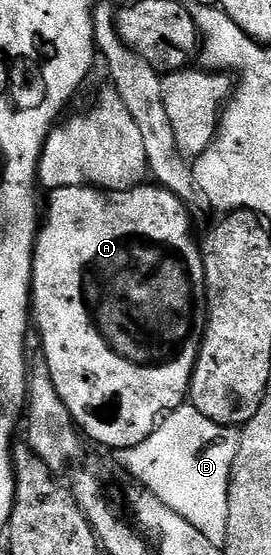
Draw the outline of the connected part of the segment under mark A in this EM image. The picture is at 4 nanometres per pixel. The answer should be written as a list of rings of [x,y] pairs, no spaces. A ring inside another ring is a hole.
[[[140,184],[130,190],[101,190],[93,186],[60,186],[52,189],[51,203],[45,206],[45,224],[40,225],[39,233],[35,240],[35,268],[33,271],[33,322],[39,325],[39,334],[43,337],[42,357],[47,360],[47,367],[51,373],[53,384],[57,388],[57,394],[61,396],[61,400],[65,404],[65,408],[69,408],[71,417],[75,420],[75,425],[88,439],[92,438],[99,446],[108,446],[111,450],[119,450],[118,452],[130,451],[131,447],[141,444],[155,431],[161,419],[170,414],[171,411],[179,409],[184,405],[185,399],[188,397],[191,389],[191,377],[195,371],[195,365],[199,359],[199,349],[203,343],[203,331],[207,329],[207,270],[203,266],[203,252],[200,243],[195,243],[195,234],[191,231],[191,214],[187,211],[188,203],[180,198],[178,194],[167,190],[164,186],[158,184]]]

